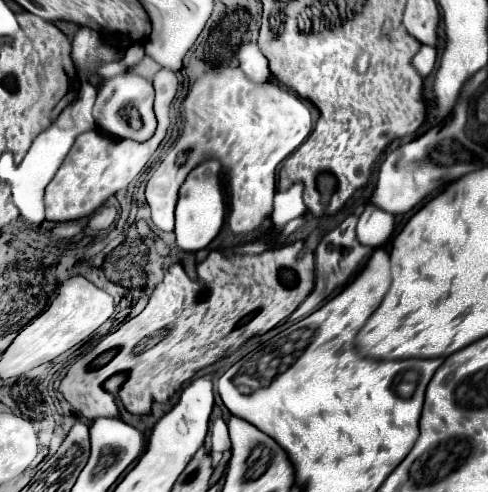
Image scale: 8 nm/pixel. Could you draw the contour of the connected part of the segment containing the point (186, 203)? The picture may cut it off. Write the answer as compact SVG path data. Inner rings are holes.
M207 161L195 167L179 189L179 201L175 209L175 235L177 235L177 247L183 251L205 249L223 227L225 201L223 201L219 169L221 169L219 161Z

